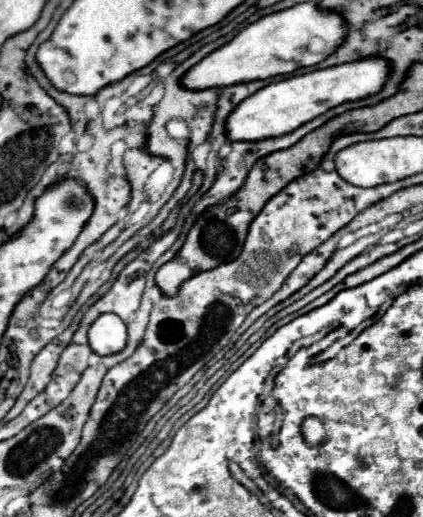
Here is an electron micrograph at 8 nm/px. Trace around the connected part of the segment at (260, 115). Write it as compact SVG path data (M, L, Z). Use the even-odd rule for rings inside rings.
M367 56L355 62L313 70L301 76L291 76L279 82L271 82L245 98L227 120L229 140L263 140L293 132L301 124L321 116L329 108L343 102L361 100L377 94L391 74L391 62L385 56Z

